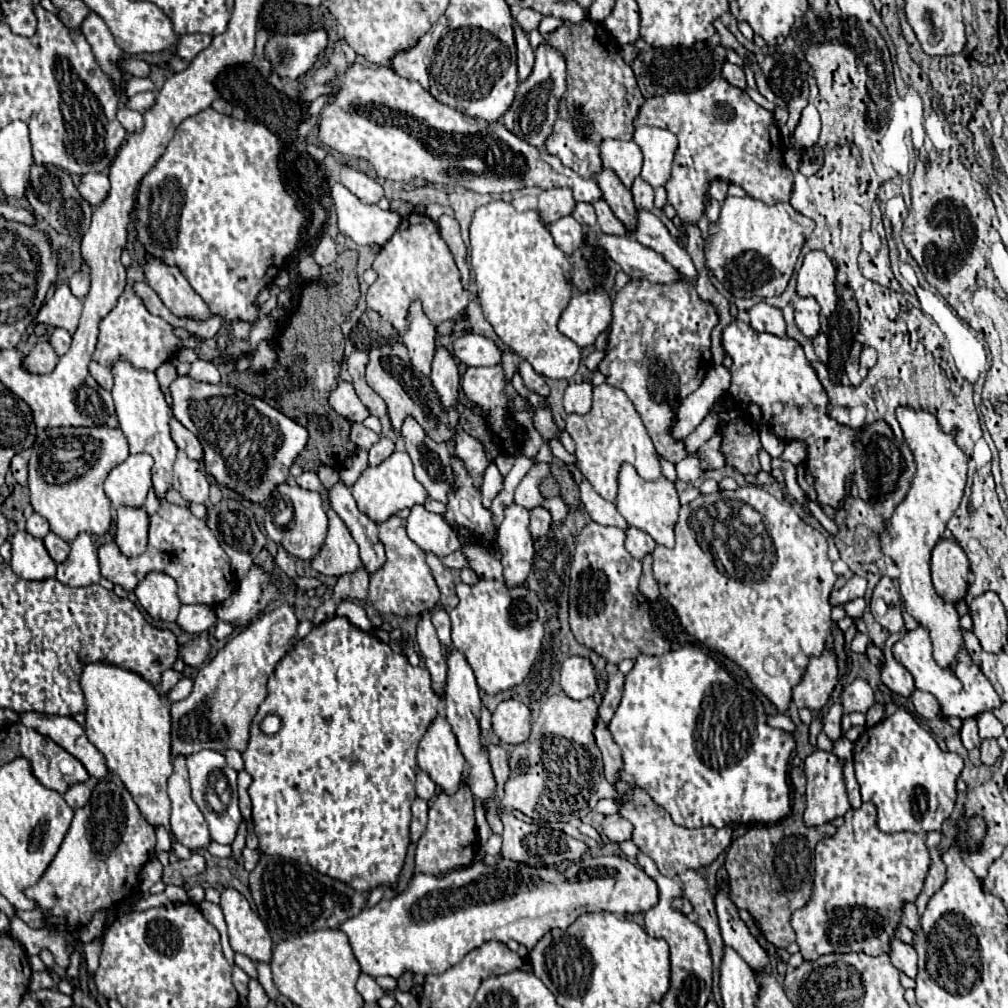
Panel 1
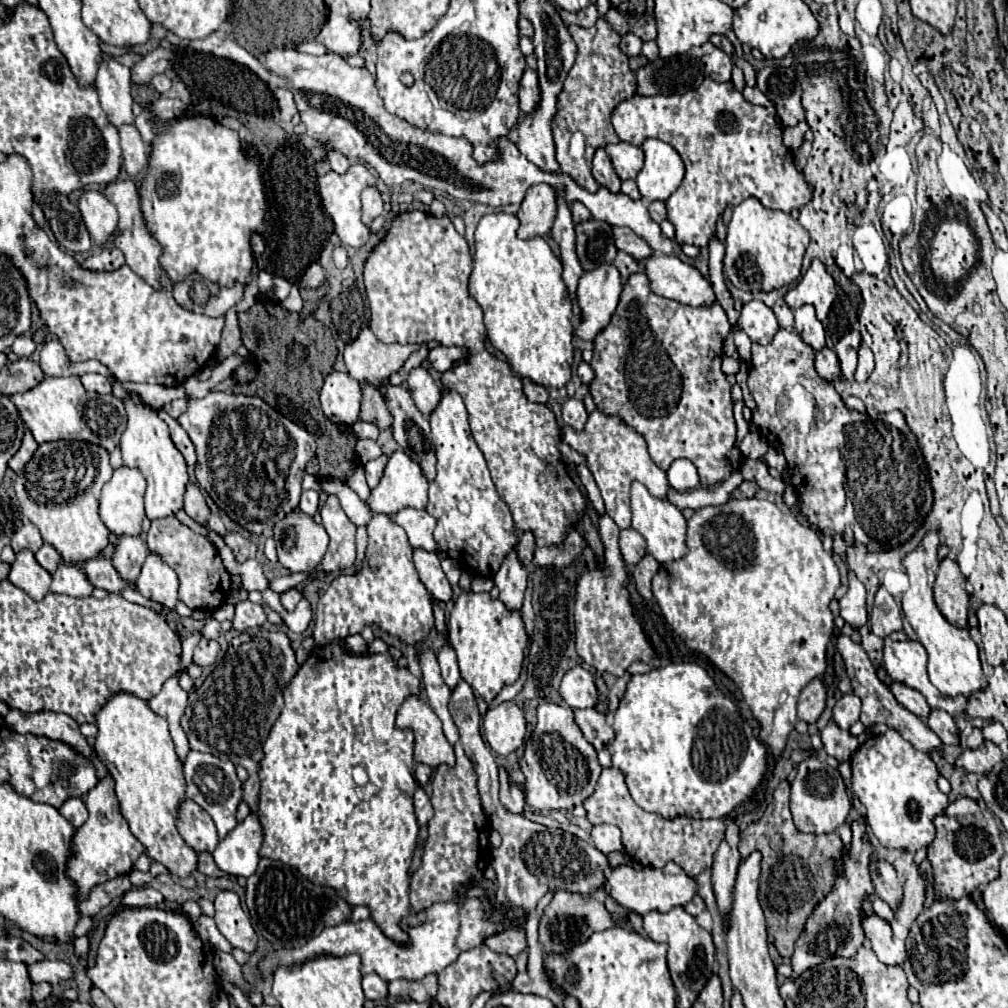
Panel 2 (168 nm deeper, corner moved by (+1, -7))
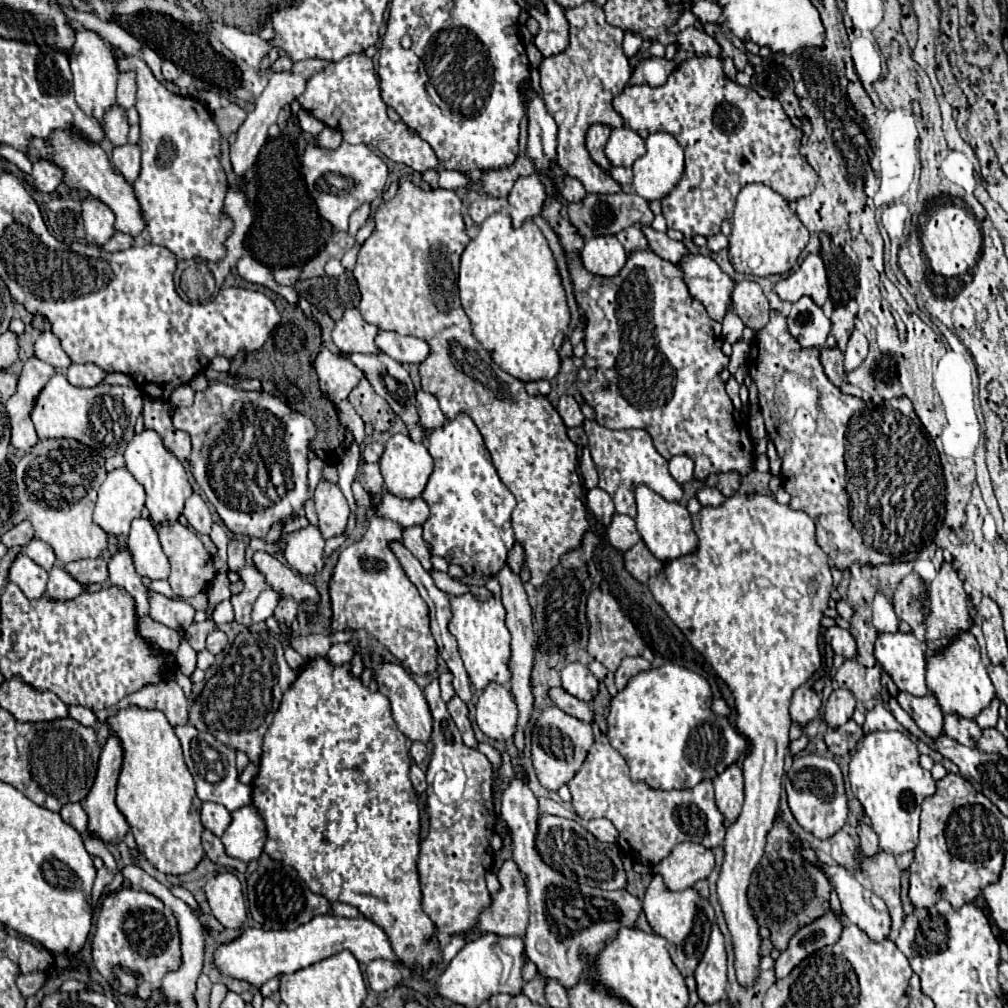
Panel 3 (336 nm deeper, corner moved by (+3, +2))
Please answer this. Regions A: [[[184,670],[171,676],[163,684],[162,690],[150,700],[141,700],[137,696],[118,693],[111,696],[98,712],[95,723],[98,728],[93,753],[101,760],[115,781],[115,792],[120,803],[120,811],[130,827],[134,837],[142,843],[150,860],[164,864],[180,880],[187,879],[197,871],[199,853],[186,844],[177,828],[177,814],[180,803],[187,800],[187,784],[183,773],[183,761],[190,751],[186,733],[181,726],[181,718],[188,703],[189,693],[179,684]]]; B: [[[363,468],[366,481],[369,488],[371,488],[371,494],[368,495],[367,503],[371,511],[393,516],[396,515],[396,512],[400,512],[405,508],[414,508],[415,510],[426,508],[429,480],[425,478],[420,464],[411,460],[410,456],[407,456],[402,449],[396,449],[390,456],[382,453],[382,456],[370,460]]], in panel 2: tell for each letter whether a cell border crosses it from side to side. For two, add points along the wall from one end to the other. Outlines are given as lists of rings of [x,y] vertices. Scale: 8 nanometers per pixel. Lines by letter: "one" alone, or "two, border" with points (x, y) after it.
A: two, border (147, 701), (147, 705), (167, 721), (174, 749), (182, 761)
B: two, border (388, 456), (378, 483), (371, 489)

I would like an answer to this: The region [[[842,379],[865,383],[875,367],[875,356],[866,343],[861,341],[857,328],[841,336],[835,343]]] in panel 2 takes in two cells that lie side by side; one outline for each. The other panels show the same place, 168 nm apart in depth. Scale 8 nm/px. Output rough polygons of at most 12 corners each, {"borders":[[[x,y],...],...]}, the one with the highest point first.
{"borders":[[[857,328],[835,343],[842,379],[853,381],[861,343]],[[866,343],[858,350],[853,380],[865,383],[874,370],[875,356]]]}

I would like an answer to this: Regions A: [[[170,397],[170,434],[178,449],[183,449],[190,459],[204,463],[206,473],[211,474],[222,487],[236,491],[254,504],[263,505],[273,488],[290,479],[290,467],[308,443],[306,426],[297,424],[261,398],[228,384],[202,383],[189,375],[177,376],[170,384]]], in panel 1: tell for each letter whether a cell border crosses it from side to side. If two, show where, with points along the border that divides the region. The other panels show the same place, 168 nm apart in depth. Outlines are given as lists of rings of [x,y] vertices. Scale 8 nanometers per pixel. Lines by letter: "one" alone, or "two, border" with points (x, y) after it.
A: two, border (172, 417), (178, 420), (198, 439), (203, 451), (202, 462)

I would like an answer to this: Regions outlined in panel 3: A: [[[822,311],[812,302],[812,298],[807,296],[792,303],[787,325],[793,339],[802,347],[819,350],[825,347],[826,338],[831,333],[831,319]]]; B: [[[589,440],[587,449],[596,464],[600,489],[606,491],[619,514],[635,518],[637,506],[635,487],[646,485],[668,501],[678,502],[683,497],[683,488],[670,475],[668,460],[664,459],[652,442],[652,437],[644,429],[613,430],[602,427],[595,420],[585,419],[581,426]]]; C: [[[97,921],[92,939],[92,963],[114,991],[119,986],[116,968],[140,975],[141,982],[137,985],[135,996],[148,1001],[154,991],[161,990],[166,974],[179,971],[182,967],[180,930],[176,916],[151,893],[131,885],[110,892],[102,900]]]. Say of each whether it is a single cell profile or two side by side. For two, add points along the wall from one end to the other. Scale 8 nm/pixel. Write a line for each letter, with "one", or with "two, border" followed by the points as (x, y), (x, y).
A: one
B: one
C: one

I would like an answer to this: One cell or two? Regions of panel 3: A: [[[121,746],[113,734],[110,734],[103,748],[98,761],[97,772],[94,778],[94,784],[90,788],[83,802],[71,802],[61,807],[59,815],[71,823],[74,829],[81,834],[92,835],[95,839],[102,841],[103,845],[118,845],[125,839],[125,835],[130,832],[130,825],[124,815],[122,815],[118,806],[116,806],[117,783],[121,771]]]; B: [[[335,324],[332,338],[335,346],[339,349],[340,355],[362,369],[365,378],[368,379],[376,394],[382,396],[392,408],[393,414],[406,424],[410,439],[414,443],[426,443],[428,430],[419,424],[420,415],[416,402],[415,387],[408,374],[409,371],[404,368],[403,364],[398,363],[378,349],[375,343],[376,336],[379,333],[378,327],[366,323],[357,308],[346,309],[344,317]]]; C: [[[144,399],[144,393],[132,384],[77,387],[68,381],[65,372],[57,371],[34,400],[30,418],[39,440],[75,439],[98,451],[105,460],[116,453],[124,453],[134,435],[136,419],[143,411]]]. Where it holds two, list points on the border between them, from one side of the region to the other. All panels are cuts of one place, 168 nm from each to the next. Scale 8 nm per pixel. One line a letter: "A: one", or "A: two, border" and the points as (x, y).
A: two, border (82, 803), (82, 807), (87, 815), (87, 833)
B: two, border (381, 352), (377, 354), (351, 353), (343, 355)
C: one

